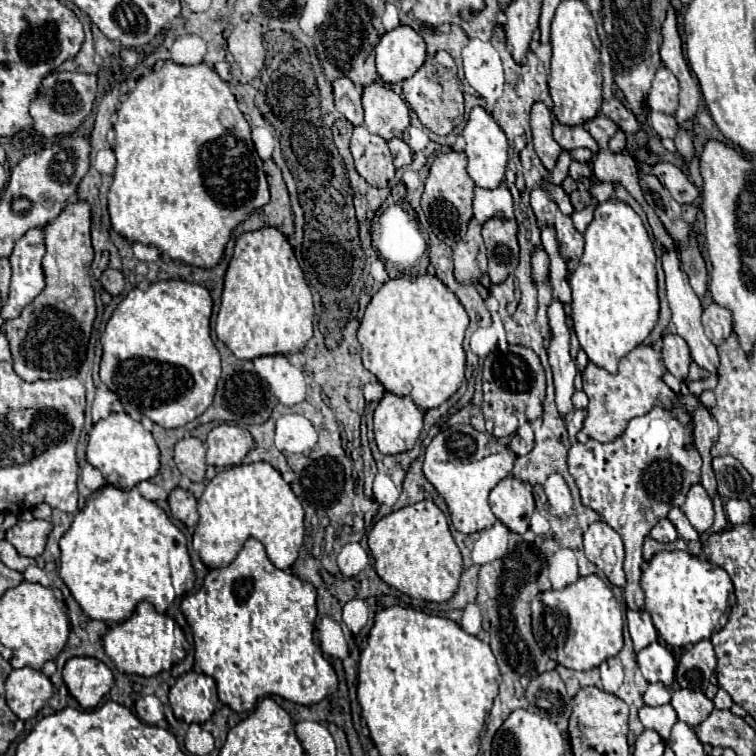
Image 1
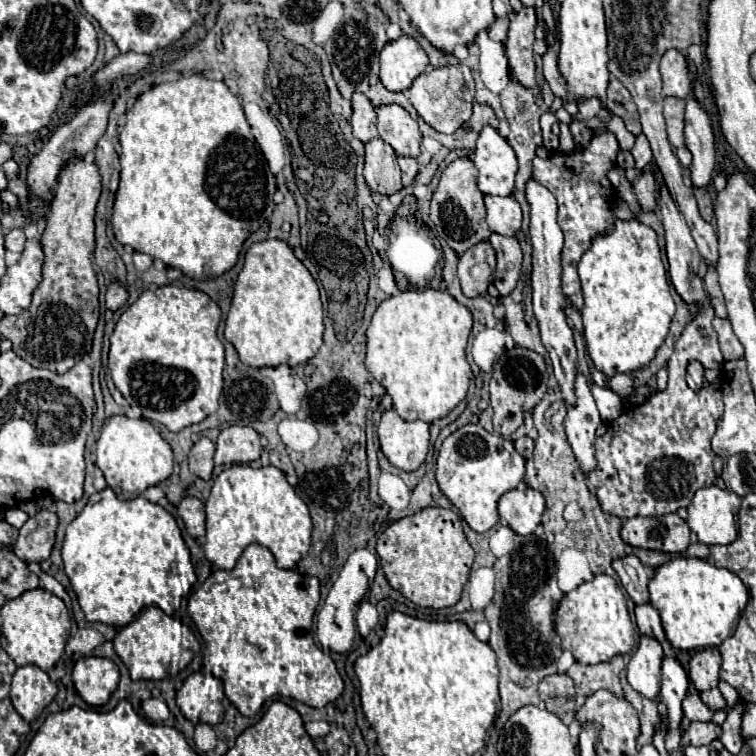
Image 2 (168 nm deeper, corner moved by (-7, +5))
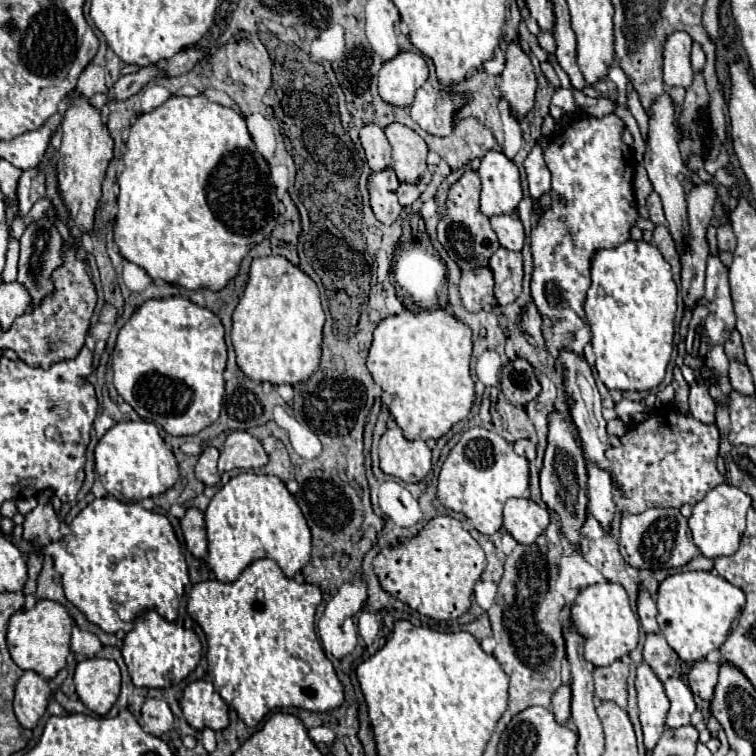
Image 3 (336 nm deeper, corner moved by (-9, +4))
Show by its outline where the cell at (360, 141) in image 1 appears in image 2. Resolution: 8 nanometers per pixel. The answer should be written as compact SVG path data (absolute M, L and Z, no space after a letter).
M375 139L365 145L363 175L373 193L393 195L403 187L397 157L391 151L391 145L383 143L383 139Z

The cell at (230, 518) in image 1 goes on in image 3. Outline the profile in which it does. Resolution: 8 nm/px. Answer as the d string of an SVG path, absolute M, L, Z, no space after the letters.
M237 474L209 502L205 510L209 540L207 562L221 582L233 582L257 558L271 558L285 576L293 578L311 558L311 532L301 508L277 476Z

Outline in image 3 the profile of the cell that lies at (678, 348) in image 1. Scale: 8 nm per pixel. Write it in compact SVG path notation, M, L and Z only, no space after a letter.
M701 380L693 382L689 388L689 410L697 420L705 424L715 420L715 400L711 398L707 384Z

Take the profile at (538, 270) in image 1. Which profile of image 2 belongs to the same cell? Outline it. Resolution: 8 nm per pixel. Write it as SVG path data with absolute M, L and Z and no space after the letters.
M529 179L525 187L527 203L531 207L531 243L533 243L533 309L535 317L539 321L539 331L545 349L549 351L551 363L553 363L553 373L557 377L561 395L567 403L567 407L575 407L575 375L577 375L577 349L573 341L573 331L567 325L565 319L565 299L559 287L559 251L563 249L563 233L557 225L557 199L553 193L543 187L539 181Z

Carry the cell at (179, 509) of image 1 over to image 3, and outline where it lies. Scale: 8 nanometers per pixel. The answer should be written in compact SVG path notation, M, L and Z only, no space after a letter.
M189 508L181 520L181 530L185 536L185 544L195 558L207 556L207 534L205 534L205 518L197 508Z

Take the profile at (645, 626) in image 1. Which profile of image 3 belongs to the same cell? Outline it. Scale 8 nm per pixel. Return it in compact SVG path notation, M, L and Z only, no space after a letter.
M641 662L635 676L637 700L639 700L639 718L643 724L643 736L647 750L653 750L659 736L665 730L665 716L669 710L669 698L665 696L663 682L657 680L657 674L649 664Z

